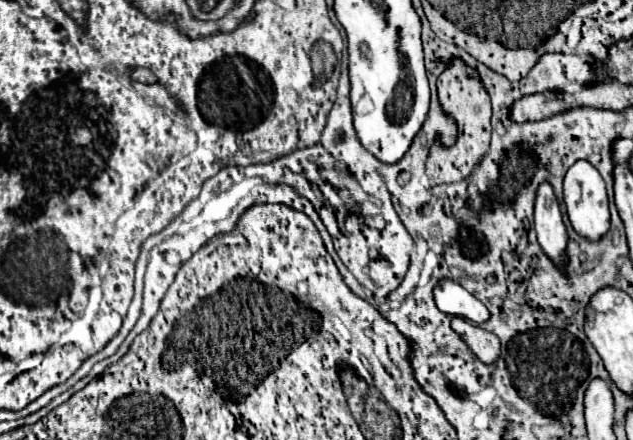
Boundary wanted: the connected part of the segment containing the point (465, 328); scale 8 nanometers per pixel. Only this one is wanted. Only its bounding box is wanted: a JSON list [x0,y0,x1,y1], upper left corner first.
[451,317,501,363]

